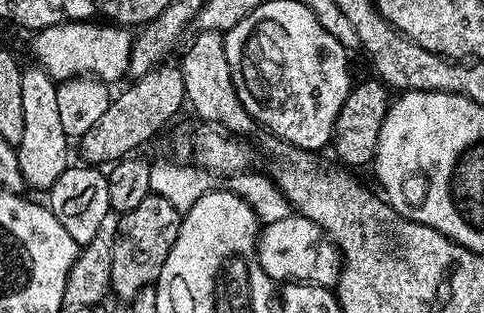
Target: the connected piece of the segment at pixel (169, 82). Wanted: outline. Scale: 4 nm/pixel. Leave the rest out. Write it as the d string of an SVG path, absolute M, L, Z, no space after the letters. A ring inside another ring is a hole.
M159 64L144 75L143 78L131 81L127 90L122 90L111 97L108 104L108 112L104 112L104 116L100 116L100 121L91 128L89 132L84 132L82 138L77 139L76 146L82 153L81 161L86 164L102 164L98 162L106 162L105 164L113 164L119 158L125 158L133 155L153 134L158 134L170 120L177 116L178 109L184 106L186 102L186 93L184 92L184 76L181 69L177 65L166 66L167 64Z

